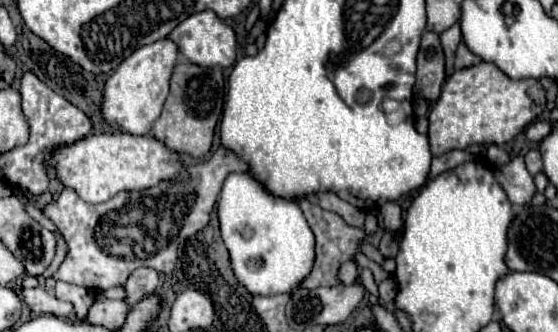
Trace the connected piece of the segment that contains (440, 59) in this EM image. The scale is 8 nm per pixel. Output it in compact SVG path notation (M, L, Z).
M424 33L422 39L422 51L424 51L424 63L418 63L416 71L416 95L436 101L440 95L440 83L446 79L446 69L444 69L444 55L440 49L440 39L436 33Z

